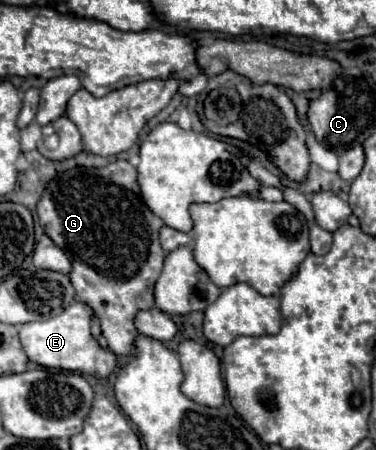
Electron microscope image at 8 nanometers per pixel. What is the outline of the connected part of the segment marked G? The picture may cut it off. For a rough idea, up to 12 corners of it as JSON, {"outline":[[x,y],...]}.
{"outline":[[127,161],[55,175],[41,227],[115,355],[155,305],[163,221]]}

